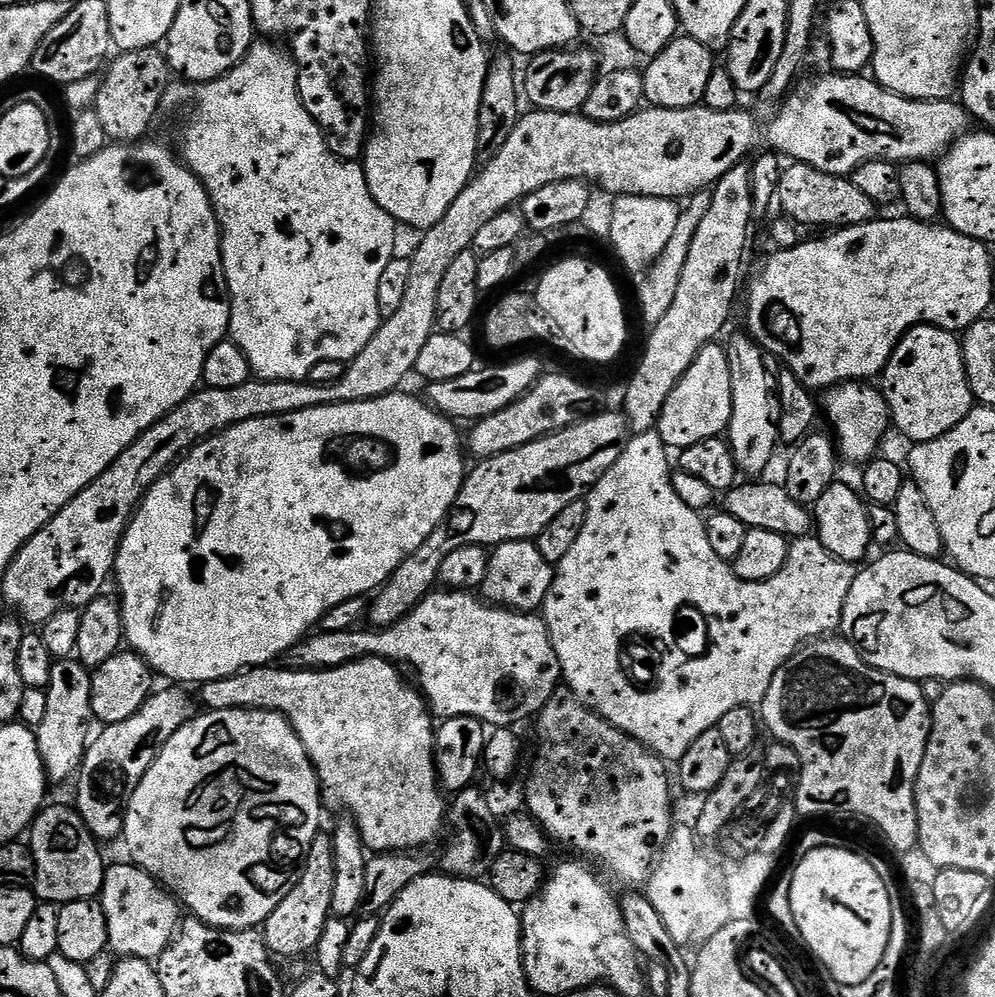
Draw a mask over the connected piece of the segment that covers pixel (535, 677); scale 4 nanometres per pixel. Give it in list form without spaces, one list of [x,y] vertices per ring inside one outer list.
[[[433,590],[428,593],[428,597],[422,602],[418,602],[418,606],[414,606],[414,610],[410,615],[402,618],[397,624],[389,628],[357,626],[353,628],[351,632],[326,632],[320,630],[315,634],[309,634],[305,636],[303,640],[298,641],[295,646],[284,655],[282,660],[287,667],[297,670],[319,670],[322,668],[337,668],[338,666],[349,664],[355,660],[361,660],[367,656],[377,656],[383,660],[390,660],[397,666],[409,664],[409,666],[416,671],[417,681],[415,680],[415,683],[418,685],[424,699],[428,701],[429,709],[431,709],[437,717],[469,716],[470,718],[478,718],[485,726],[495,726],[500,730],[511,729],[513,726],[516,726],[512,724],[520,724],[523,720],[529,719],[528,721],[531,721],[533,717],[542,711],[546,706],[546,702],[557,692],[562,684],[558,654],[554,654],[554,646],[550,642],[550,634],[548,633],[548,627],[546,626],[543,615],[530,612],[513,612],[511,608],[502,608],[495,604],[487,603],[481,599],[479,595],[473,594],[468,590]]]

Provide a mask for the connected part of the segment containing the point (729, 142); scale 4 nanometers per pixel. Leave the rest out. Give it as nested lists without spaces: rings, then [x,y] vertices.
[[[648,106],[643,110],[636,112],[633,116],[627,116],[618,122],[610,122],[609,124],[606,122],[594,122],[590,117],[575,112],[525,111],[520,117],[518,126],[514,126],[514,134],[510,134],[510,139],[506,141],[506,146],[502,146],[502,150],[498,150],[498,154],[494,154],[494,158],[490,163],[483,165],[483,167],[473,175],[467,186],[462,190],[462,194],[458,194],[458,198],[454,198],[450,210],[446,210],[444,217],[441,218],[433,228],[427,229],[427,231],[421,235],[424,237],[417,242],[416,249],[410,253],[410,278],[408,279],[408,284],[406,286],[406,294],[402,297],[402,303],[398,305],[398,310],[392,316],[387,317],[387,319],[381,323],[380,329],[374,334],[374,338],[370,338],[370,342],[366,342],[364,349],[350,361],[347,367],[345,367],[344,376],[338,378],[338,382],[334,382],[333,384],[313,384],[302,380],[258,380],[253,378],[247,380],[242,386],[233,386],[230,390],[214,390],[213,388],[204,386],[193,392],[190,398],[186,398],[186,402],[182,402],[182,406],[170,410],[170,414],[166,414],[158,422],[154,422],[154,426],[150,426],[150,430],[146,430],[142,433],[141,436],[129,446],[129,448],[122,450],[120,457],[118,457],[117,460],[115,460],[114,463],[93,482],[93,484],[86,486],[86,490],[79,492],[78,495],[76,495],[74,499],[72,499],[72,501],[66,505],[64,509],[48,523],[48,525],[45,526],[45,528],[38,530],[38,534],[34,534],[34,538],[30,538],[30,542],[26,542],[26,546],[22,546],[22,550],[14,559],[12,559],[10,566],[6,570],[6,574],[2,578],[2,584],[4,584],[4,600],[13,608],[9,609],[11,609],[21,621],[27,622],[29,625],[32,623],[36,624],[36,626],[43,626],[54,614],[58,614],[67,608],[82,610],[89,602],[91,602],[91,600],[94,600],[97,596],[101,595],[101,593],[105,591],[104,583],[106,583],[107,580],[109,583],[110,577],[113,575],[116,566],[116,555],[120,549],[124,531],[128,529],[128,523],[132,521],[132,515],[136,512],[137,508],[139,508],[144,495],[154,486],[154,482],[158,482],[162,479],[165,472],[167,472],[189,448],[193,448],[195,444],[199,444],[201,440],[207,440],[209,436],[215,436],[217,432],[224,432],[230,426],[238,426],[238,422],[250,422],[250,418],[270,418],[271,416],[281,416],[282,414],[294,414],[295,412],[301,412],[307,408],[317,408],[323,404],[349,404],[350,402],[373,400],[379,396],[385,396],[386,394],[397,391],[397,389],[403,385],[400,383],[402,383],[408,375],[411,377],[413,373],[415,373],[418,354],[422,351],[422,346],[426,346],[426,342],[430,342],[433,332],[437,331],[438,325],[436,323],[436,315],[438,314],[438,290],[442,287],[442,281],[446,274],[446,270],[453,264],[454,258],[458,258],[458,254],[467,252],[472,248],[474,238],[478,238],[478,230],[482,230],[482,226],[486,226],[486,222],[490,222],[490,218],[494,218],[499,212],[509,211],[513,206],[519,205],[521,200],[524,200],[530,194],[534,194],[534,190],[542,190],[542,186],[550,186],[550,182],[554,182],[555,180],[583,180],[585,182],[591,182],[593,185],[601,184],[606,191],[612,192],[611,195],[613,197],[653,196],[654,198],[666,198],[667,200],[674,201],[679,201],[681,199],[680,196],[682,196],[682,198],[688,198],[693,192],[711,189],[716,181],[723,178],[734,165],[741,163],[741,161],[745,159],[744,155],[746,155],[756,144],[756,120],[750,113],[740,111],[741,110],[723,112],[722,110],[710,110],[703,106],[697,106],[695,108],[654,108]]]

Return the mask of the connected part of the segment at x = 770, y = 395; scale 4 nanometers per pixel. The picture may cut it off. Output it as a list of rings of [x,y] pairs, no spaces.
[[[741,334],[733,338],[729,344],[726,344],[728,353],[728,365],[730,366],[730,390],[732,391],[732,413],[730,414],[730,422],[728,423],[728,431],[726,439],[730,450],[734,454],[734,462],[737,469],[741,473],[744,472],[745,477],[760,478],[764,471],[768,468],[768,463],[772,460],[772,455],[776,452],[776,444],[780,440],[780,398],[776,394],[777,377],[772,376],[772,372],[768,369],[766,353],[751,336]]]

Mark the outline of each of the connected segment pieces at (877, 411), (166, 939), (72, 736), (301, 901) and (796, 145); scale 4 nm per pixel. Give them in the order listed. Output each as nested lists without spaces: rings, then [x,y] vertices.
[[[841,382],[835,388],[829,388],[822,396],[822,412],[828,415],[831,435],[839,455],[845,460],[867,462],[877,455],[880,435],[890,428],[888,404],[879,387],[871,388],[868,382]]]
[[[131,862],[107,865],[98,899],[106,914],[108,948],[116,951],[117,957],[129,956],[155,962],[180,931],[182,908],[176,897],[148,872]]]
[[[75,658],[55,661],[46,689],[46,718],[42,718],[42,722],[34,729],[44,771],[53,785],[63,780],[71,781],[79,773],[80,763],[90,743],[88,723],[93,723],[93,720],[92,672]]]
[[[321,834],[314,838],[310,846],[310,854],[306,858],[304,868],[300,871],[300,880],[278,902],[274,914],[264,921],[262,935],[269,953],[280,956],[304,956],[315,949],[318,938],[322,938],[322,930],[332,916],[332,899],[334,898],[334,850],[332,837]]]
[[[827,74],[821,80],[816,80],[808,88],[808,93],[797,91],[795,94],[789,95],[784,103],[779,105],[776,117],[772,120],[772,125],[768,128],[768,140],[773,149],[777,153],[783,154],[789,161],[808,164],[812,168],[822,170],[826,174],[834,174],[835,176],[851,177],[852,171],[858,166],[862,166],[868,160],[891,160],[893,162],[911,162],[913,160],[923,160],[925,162],[935,161],[944,155],[961,136],[969,131],[970,117],[963,103],[957,102],[955,99],[950,100],[911,100],[905,96],[899,96],[897,92],[892,92],[888,88],[876,83],[875,79],[869,78],[864,74]]]

